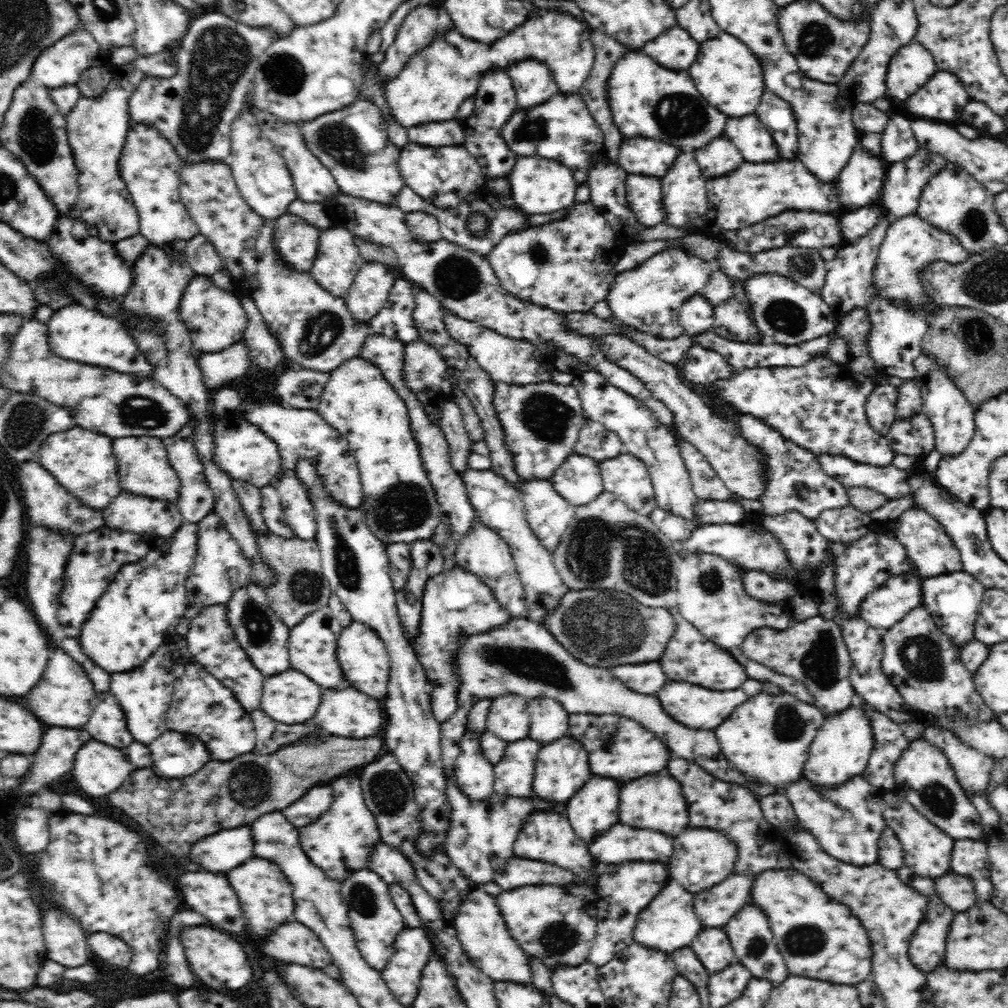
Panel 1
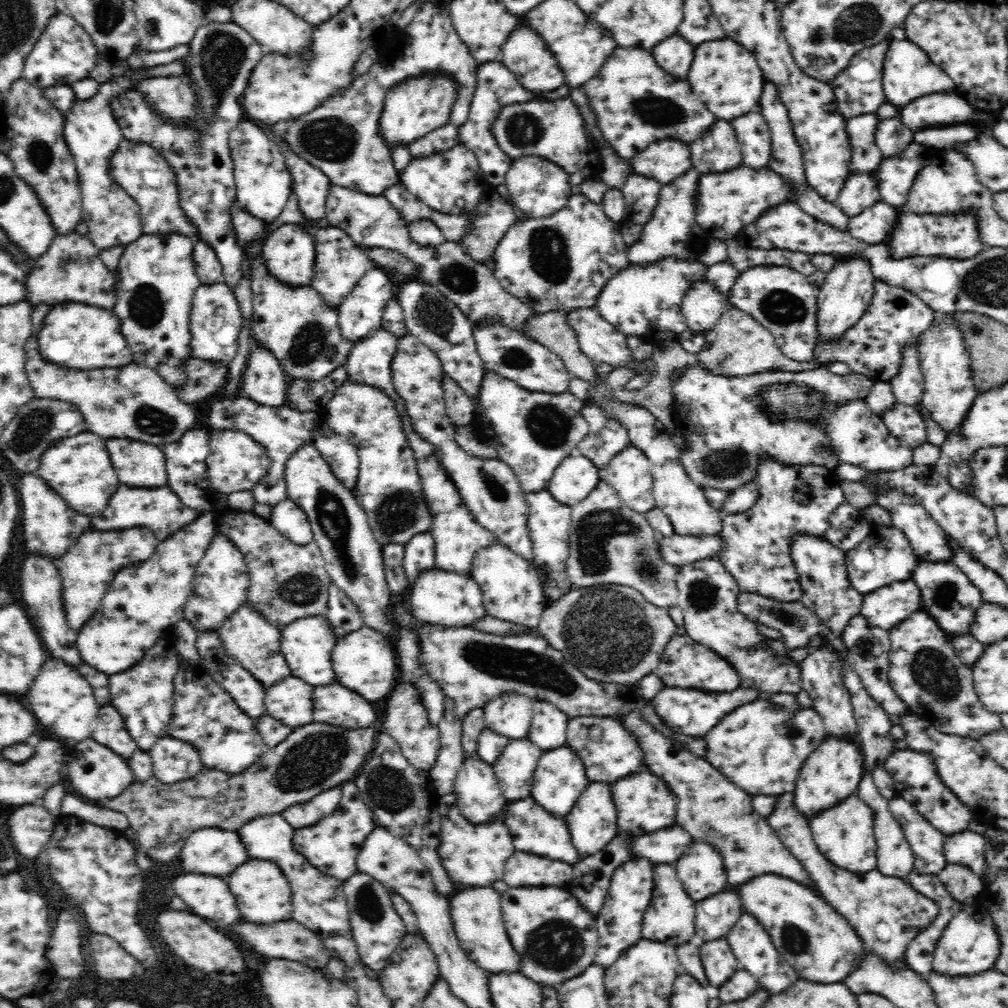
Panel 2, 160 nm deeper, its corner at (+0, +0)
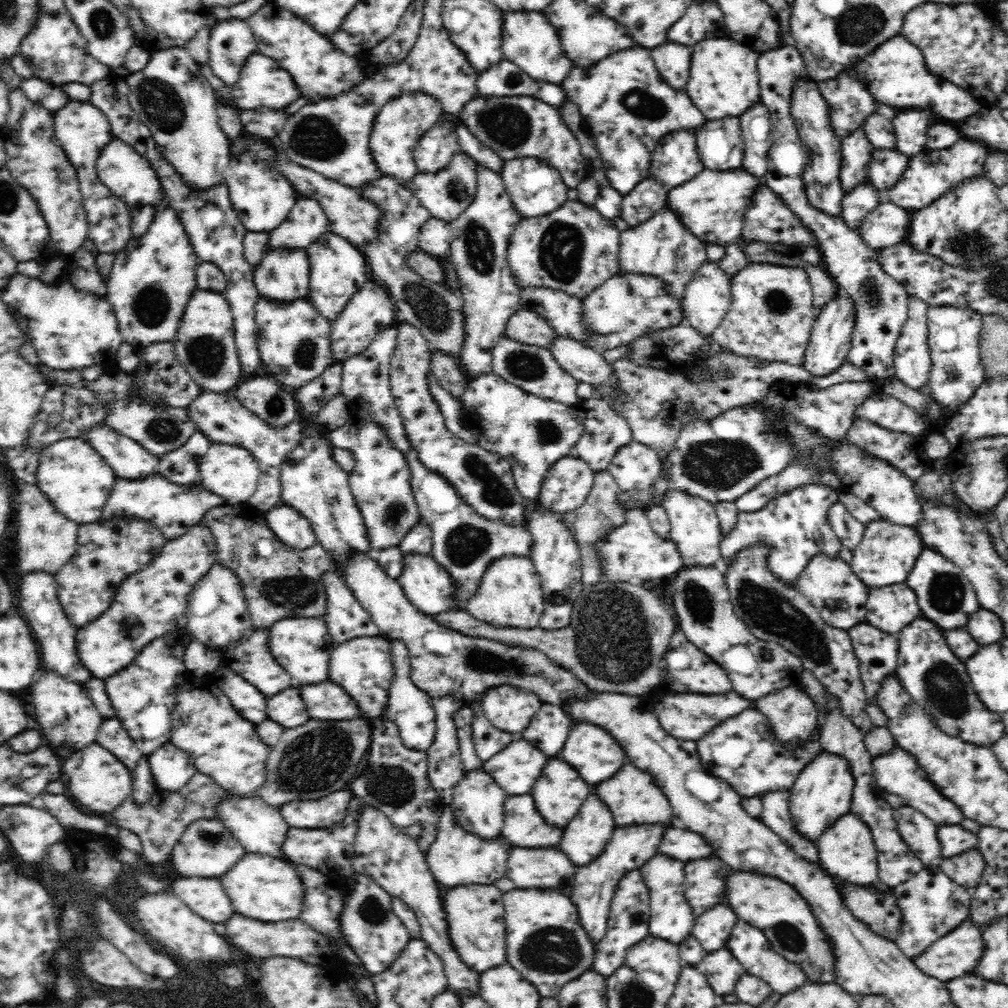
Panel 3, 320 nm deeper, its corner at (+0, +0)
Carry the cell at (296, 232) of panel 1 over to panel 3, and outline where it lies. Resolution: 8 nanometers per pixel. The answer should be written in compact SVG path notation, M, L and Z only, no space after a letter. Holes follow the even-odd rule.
M306 251L270 252L254 270L253 280L260 297L276 303L307 298L310 272Z

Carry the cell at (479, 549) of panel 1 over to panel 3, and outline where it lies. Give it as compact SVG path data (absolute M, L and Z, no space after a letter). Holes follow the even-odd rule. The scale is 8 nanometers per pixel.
M505 556L489 564L476 594L464 610L479 621L498 628L533 629L544 610L542 583L530 557Z

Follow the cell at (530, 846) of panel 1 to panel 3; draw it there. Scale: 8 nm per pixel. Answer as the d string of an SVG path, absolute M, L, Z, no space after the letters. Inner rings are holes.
M512 795L503 806L502 836L512 846L558 846L562 830L548 826L531 795ZM518 830L518 832L514 832Z

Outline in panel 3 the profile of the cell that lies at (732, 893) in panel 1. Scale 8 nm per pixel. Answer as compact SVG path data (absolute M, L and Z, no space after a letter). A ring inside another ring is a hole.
M718 904L695 918L691 935L702 945L706 954L710 954L725 947L738 920L728 906Z

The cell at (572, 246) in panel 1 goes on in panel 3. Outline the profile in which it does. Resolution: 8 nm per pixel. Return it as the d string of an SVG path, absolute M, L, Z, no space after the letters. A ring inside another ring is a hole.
M566 201L548 214L522 219L508 245L508 263L520 289L542 286L584 299L619 274L620 231L595 206Z

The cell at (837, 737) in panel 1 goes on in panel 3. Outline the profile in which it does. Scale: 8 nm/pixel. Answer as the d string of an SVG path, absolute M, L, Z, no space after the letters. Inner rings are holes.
M820 752L797 776L790 790L790 812L794 829L805 839L806 845L817 844L822 833L839 818L850 813L854 777L848 762L835 754Z

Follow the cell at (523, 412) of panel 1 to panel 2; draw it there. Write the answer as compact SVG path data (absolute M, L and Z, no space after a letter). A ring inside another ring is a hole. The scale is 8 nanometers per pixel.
M486 371L482 378L478 397L473 400L477 421L485 421L494 432L494 450L499 458L516 473L516 478L525 493L537 493L548 486L554 470L568 455L575 453L577 444L588 434L589 424L582 417L581 399L569 393L547 394L541 391L522 389L516 382L492 371Z

